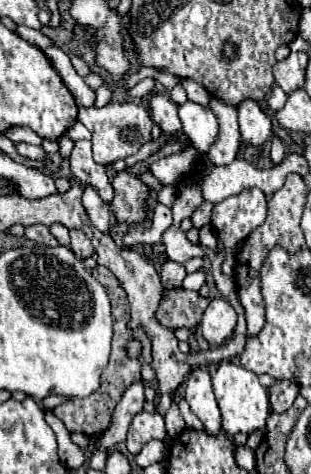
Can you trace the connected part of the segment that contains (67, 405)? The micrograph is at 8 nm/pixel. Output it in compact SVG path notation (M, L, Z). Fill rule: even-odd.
M107 267L103 269L103 287L107 289L107 295L111 299L111 313L113 313L113 351L111 351L111 357L109 357L109 365L103 371L101 385L99 385L99 389L95 393L91 393L85 399L67 399L65 403L61 403L61 405L57 405L53 409L53 413L65 423L65 427L71 433L83 433L83 435L91 435L91 437L99 437L101 433L107 431L107 427L111 423L111 413L113 413L117 401L121 399L121 395L125 393L125 389L131 383L141 381L141 365L143 363L151 363L151 341L149 341L149 337L141 329L131 329L129 327L129 303L125 299L125 291L121 289L119 281L115 279L115 275ZM131 339L139 339L141 341L141 353L135 359L131 359L127 355L127 343Z

